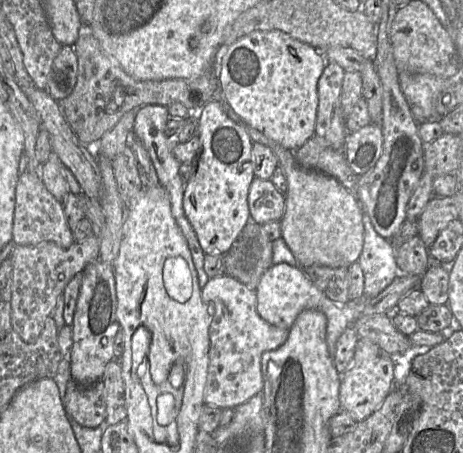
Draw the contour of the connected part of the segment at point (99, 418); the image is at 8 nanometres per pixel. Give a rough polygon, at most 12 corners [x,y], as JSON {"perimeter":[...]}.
{"perimeter":[[70,378],[64,410],[84,427],[106,423],[102,379]]}

